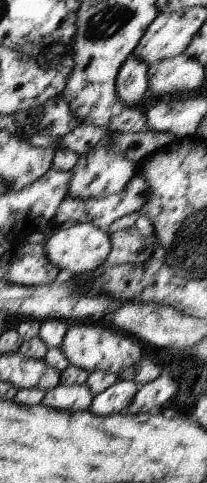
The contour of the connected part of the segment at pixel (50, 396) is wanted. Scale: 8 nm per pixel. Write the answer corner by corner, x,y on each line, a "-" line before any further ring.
57,385
47,390
40,402
49,408
62,411
77,412
88,410
94,396
84,385

